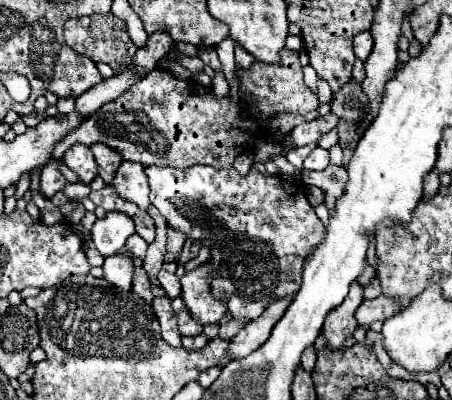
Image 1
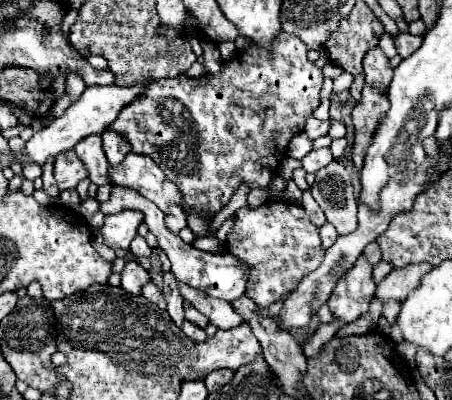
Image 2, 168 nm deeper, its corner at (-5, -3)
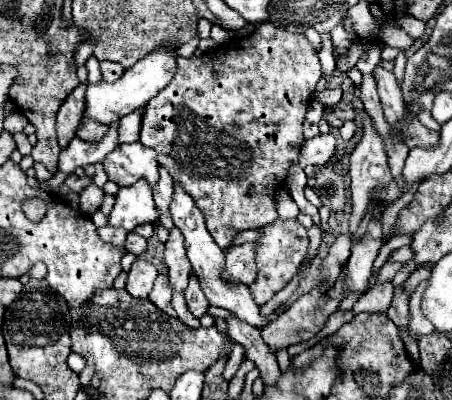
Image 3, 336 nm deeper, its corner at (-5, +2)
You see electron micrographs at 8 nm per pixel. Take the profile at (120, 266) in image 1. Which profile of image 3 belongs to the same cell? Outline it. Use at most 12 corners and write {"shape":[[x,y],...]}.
{"shape":[[136,259],[126,291],[146,299],[158,271],[150,261]]}

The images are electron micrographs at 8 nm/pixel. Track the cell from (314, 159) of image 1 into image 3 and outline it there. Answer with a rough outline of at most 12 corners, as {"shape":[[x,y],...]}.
{"shape":[[332,133],[308,139],[300,167],[324,165],[336,151]]}

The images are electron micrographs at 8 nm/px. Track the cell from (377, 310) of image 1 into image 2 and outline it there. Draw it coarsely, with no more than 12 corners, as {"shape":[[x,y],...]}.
{"shape":[[432,266],[392,270],[376,288],[382,304],[404,300]]}

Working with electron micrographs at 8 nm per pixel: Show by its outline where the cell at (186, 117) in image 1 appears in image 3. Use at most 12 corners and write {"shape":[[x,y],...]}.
{"shape":[[264,21],[178,57],[158,153],[228,253],[276,221],[320,59]]}

